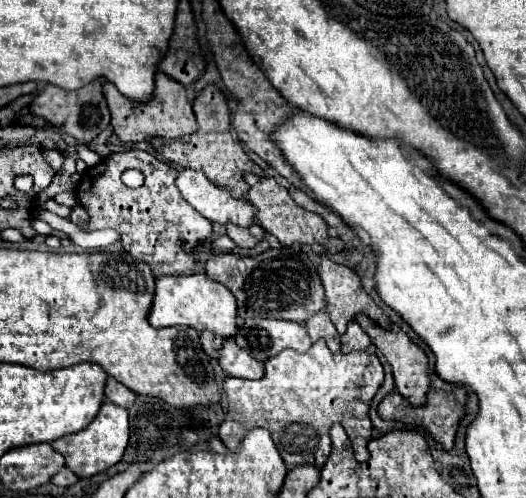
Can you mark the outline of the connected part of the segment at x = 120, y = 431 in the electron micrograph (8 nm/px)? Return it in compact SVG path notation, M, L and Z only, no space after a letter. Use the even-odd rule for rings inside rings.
M103 402L95 420L85 430L75 432L75 434L67 434L67 436L51 442L51 446L63 454L69 470L77 472L79 478L89 478L97 472L103 472L103 470L115 466L127 448L127 440L129 440L127 410L121 406L115 406L111 402Z

